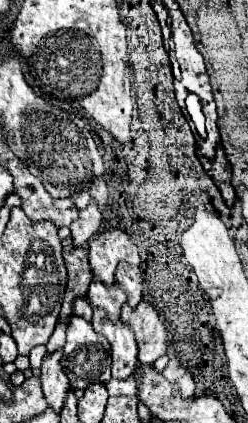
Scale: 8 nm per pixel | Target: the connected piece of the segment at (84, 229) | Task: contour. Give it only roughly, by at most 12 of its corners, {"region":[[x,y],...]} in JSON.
{"region":[[95,199],[71,223],[73,243],[83,247],[101,225]]}

